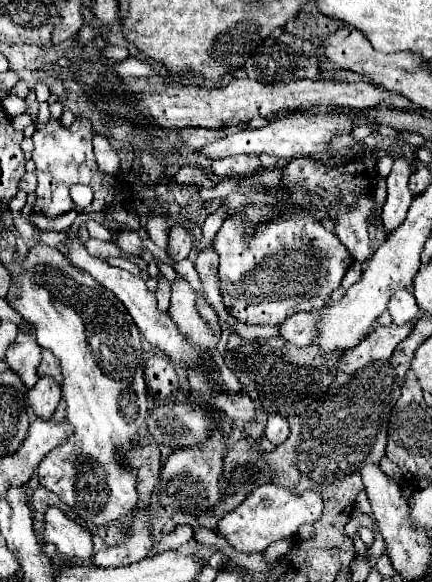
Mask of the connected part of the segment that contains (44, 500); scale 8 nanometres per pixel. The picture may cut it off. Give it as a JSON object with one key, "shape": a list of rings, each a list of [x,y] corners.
{"shape":[[[39,487],[33,491],[33,509],[35,509],[35,529],[43,531],[43,515],[47,511],[47,507],[59,507],[61,511],[65,511],[65,515],[71,517],[71,511],[67,511],[67,507],[63,507],[63,503],[59,503],[57,495]]]}

